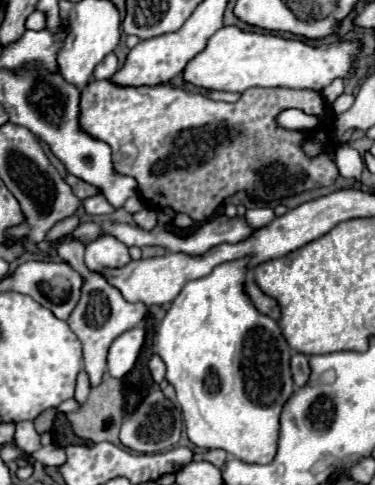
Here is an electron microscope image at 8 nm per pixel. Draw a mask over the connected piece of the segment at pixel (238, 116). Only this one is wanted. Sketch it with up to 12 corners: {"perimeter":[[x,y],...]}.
{"perimeter":[[92,81],[80,129],[112,149],[148,207],[196,223],[224,201],[232,135],[318,91],[254,87],[236,103],[170,83]]}

